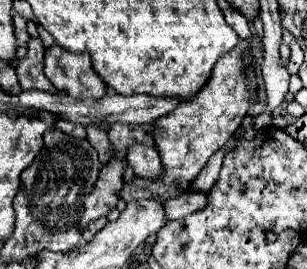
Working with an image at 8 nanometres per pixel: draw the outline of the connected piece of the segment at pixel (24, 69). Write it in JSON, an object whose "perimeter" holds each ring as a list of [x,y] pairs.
{"perimeter":[[[29,38],[27,56],[17,64],[17,78],[23,90],[43,90],[53,94],[57,90],[43,74],[43,52],[43,42],[39,38]]]}

